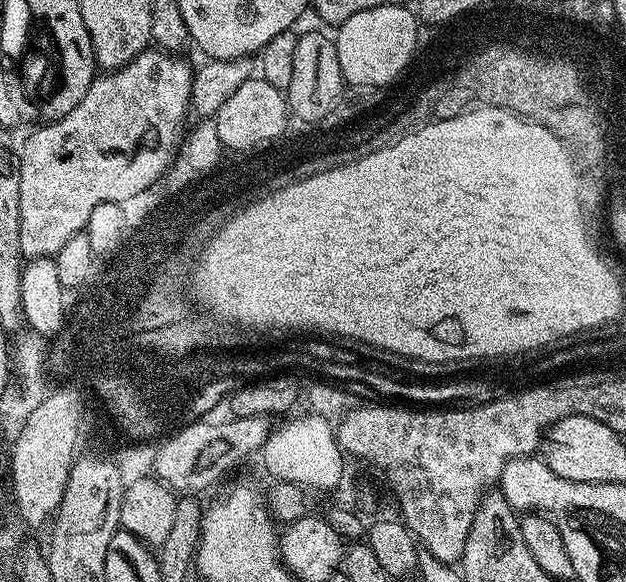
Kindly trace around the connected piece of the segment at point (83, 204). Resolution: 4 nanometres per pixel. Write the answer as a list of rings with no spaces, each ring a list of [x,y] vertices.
[[[147,48],[118,70],[99,73],[95,77],[94,83],[88,88],[88,92],[84,92],[84,100],[80,100],[80,104],[76,104],[76,108],[72,108],[72,112],[68,112],[68,116],[47,121],[45,123],[47,126],[42,126],[39,130],[34,130],[27,136],[26,143],[23,144],[22,150],[20,149],[18,154],[18,163],[20,164],[20,248],[22,249],[23,259],[48,258],[58,254],[60,248],[72,236],[85,231],[88,224],[88,216],[92,212],[92,208],[96,208],[96,204],[104,204],[105,202],[129,203],[138,192],[144,192],[149,187],[151,183],[150,177],[171,169],[170,161],[173,160],[174,154],[176,158],[180,150],[180,143],[184,138],[184,130],[181,130],[178,125],[185,118],[188,118],[190,85],[193,79],[192,66],[189,66],[182,59],[182,56],[157,48]]]

